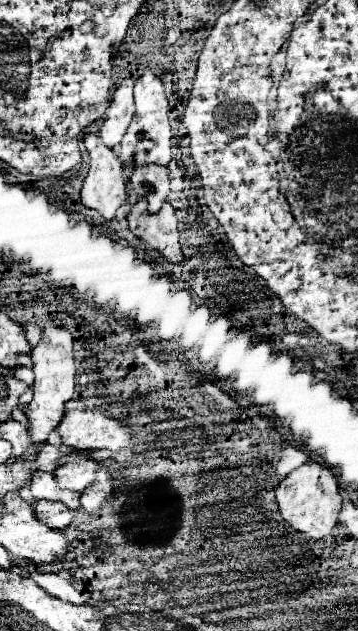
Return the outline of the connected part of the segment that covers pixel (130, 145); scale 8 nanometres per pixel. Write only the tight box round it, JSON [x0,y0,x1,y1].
[117,73,171,167]

